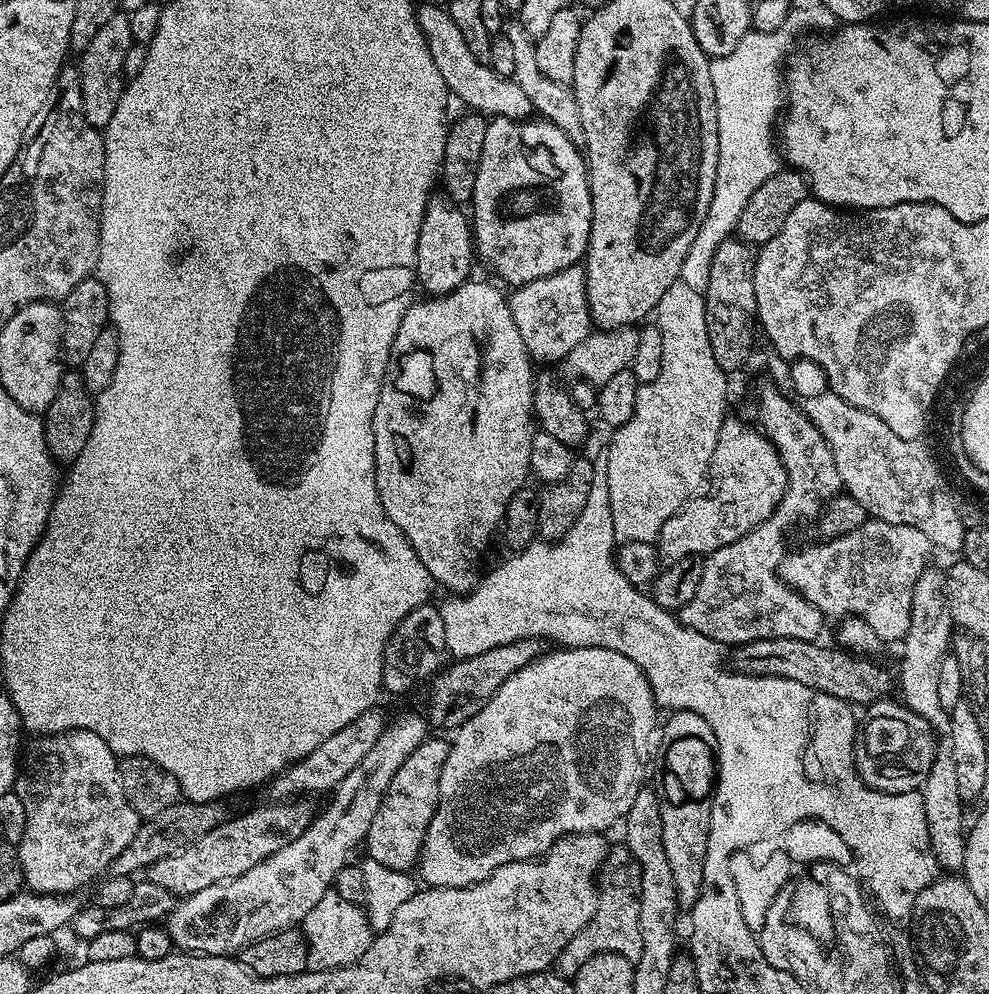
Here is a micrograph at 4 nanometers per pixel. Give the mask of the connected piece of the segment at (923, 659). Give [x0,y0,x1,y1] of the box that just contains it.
[898,566,966,874]

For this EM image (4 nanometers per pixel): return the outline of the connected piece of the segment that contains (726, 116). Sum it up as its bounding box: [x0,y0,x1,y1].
[680,6,838,293]

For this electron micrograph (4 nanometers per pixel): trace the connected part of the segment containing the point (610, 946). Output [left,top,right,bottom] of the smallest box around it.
[555,846,642,978]

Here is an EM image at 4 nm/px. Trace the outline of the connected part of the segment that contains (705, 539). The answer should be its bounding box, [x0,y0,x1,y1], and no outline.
[658,415,788,561]

